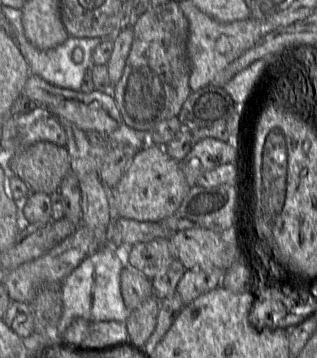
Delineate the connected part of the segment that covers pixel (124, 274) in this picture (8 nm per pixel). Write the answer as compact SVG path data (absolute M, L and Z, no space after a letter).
M127 264L121 272L120 283L123 300L129 311L137 309L146 299L153 296L151 280Z

